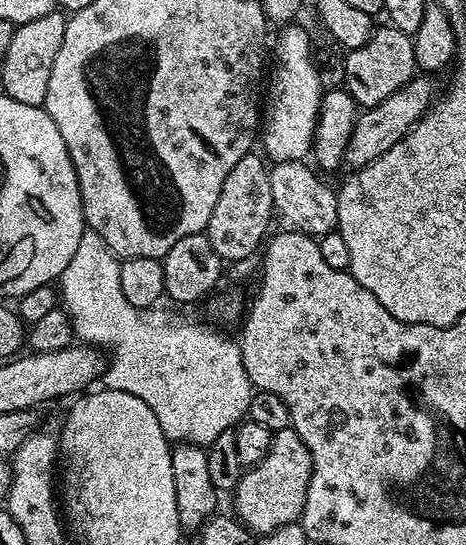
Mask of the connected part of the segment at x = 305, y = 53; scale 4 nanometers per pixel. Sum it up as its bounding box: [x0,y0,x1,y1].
[259,25,323,163]

